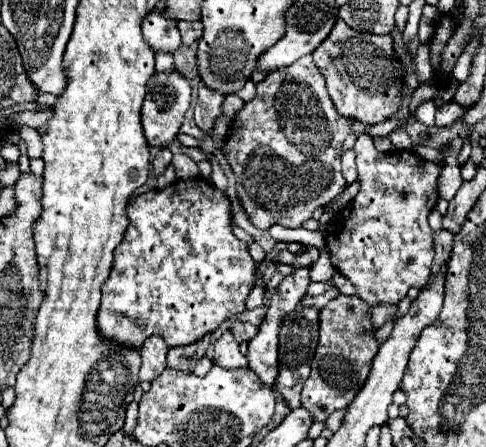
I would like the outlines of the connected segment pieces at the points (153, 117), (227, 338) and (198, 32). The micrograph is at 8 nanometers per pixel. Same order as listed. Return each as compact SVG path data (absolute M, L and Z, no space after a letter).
M178 72L154 74L148 80L148 92L142 104L142 128L144 128L148 144L162 148L168 142L176 140L188 106L190 106L190 84Z
M226 330L220 336L220 340L214 344L214 364L222 368L246 368L248 366L248 360L240 352L238 342L234 340L230 330Z
M178 22L178 30L182 36L182 44L190 46L202 36L202 22Z

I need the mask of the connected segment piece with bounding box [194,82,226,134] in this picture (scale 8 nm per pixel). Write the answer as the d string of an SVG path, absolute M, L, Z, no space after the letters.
M200 82L198 100L196 100L196 106L194 106L194 120L204 132L210 134L210 128L212 128L214 120L222 114L220 106L222 106L224 98L226 96L222 92L216 92L216 90L208 88L204 82Z

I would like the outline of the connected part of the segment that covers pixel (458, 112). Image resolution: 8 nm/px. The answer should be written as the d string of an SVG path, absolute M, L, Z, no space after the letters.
M446 102L442 104L438 110L436 110L436 126L450 126L458 116L462 116L466 112L467 108L458 106L456 102Z

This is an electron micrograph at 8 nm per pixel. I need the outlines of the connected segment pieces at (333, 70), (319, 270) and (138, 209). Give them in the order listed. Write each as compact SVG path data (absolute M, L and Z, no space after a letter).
M338 18L332 32L328 34L328 40L324 40L324 44L320 44L316 52L312 52L312 58L326 80L336 110L342 116L352 116L360 122L378 124L398 110L402 66L392 50L392 36L362 34L354 28L348 28L344 20Z
M326 250L319 254L318 260L312 265L310 271L310 280L312 282L326 282L334 274L334 266L331 262L330 255Z
M208 178L176 180L164 190L140 194L126 204L126 216L130 224L114 250L114 266L102 286L102 302L96 316L100 338L140 348L148 336L160 336L170 348L188 346L212 334L222 320L246 310L246 298L256 280L256 262L248 254L248 246L232 232L234 220L228 196L214 188Z

